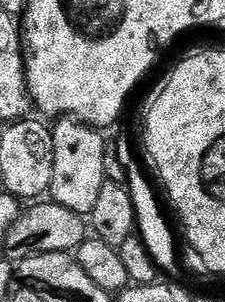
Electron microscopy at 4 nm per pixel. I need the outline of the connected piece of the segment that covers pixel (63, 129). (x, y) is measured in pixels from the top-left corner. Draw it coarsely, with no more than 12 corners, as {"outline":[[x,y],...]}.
{"outline":[[65,116],[51,127],[51,201],[91,215],[104,138]]}

